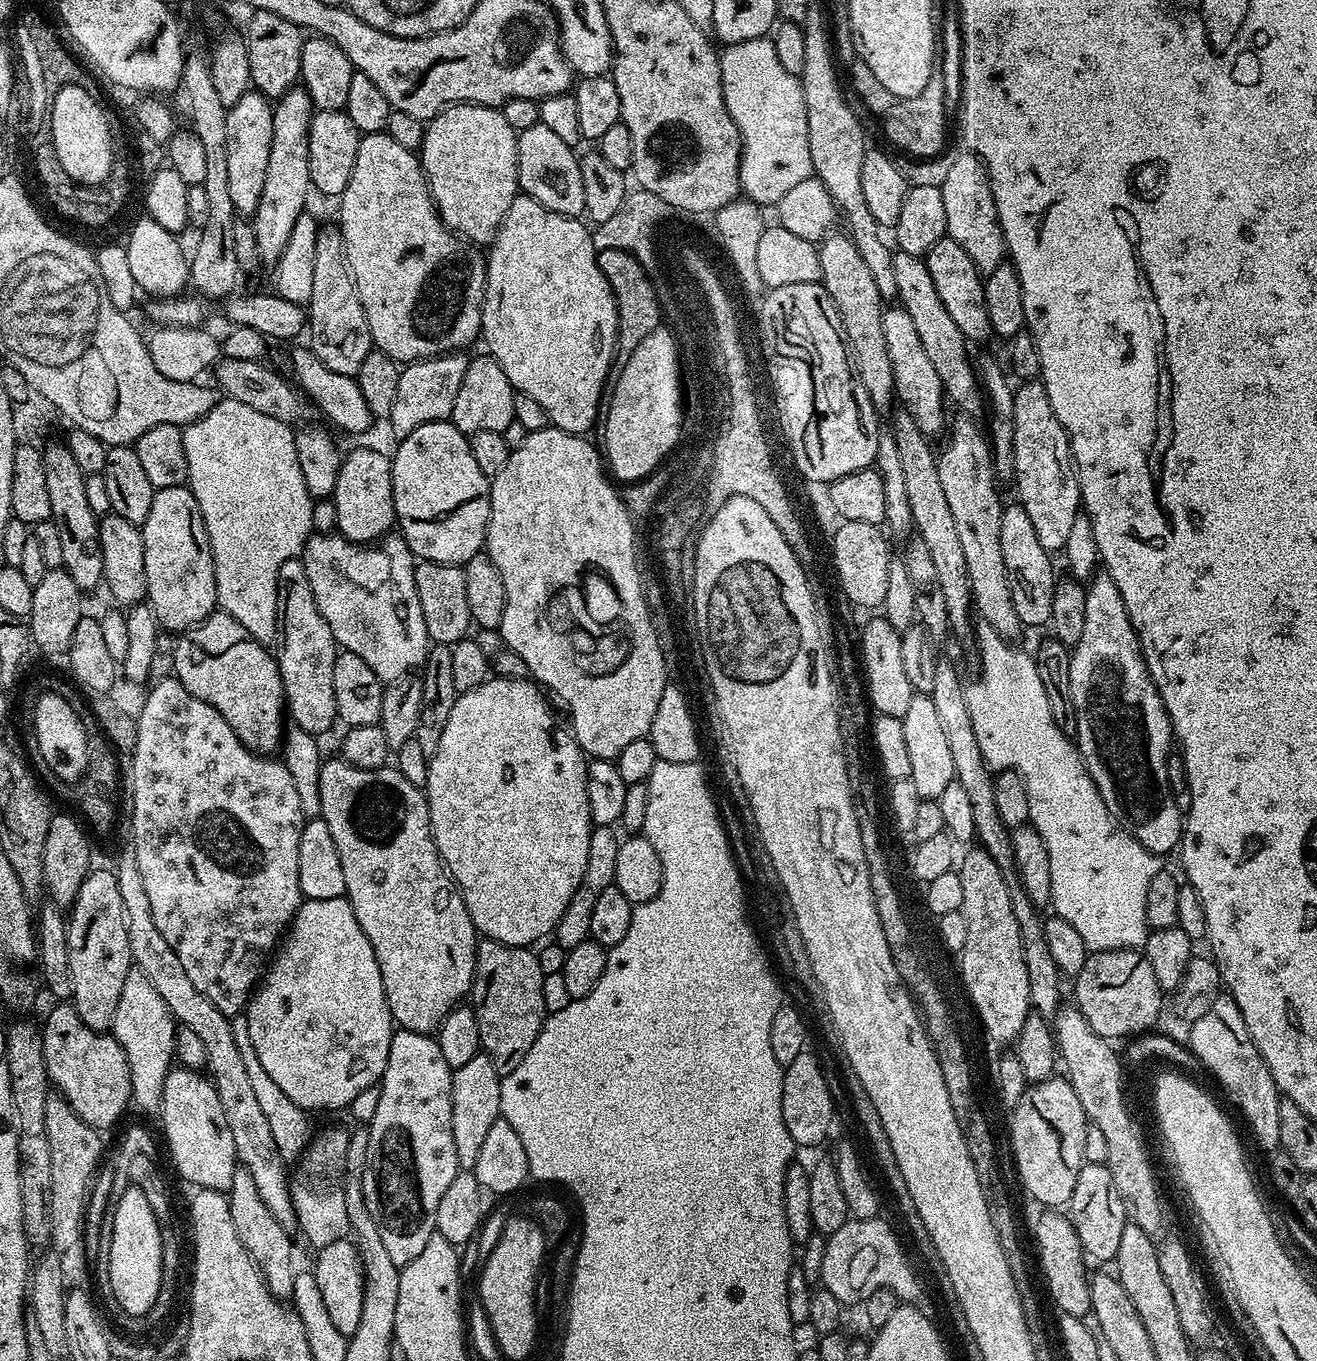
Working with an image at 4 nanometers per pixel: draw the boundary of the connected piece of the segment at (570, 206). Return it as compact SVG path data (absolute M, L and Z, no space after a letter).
M539 123L530 126L530 130L522 130L516 138L518 150L519 191L523 195L534 198L546 210L557 212L563 216L585 215L586 190L582 190L582 170L573 145L562 142L550 130L550 126Z

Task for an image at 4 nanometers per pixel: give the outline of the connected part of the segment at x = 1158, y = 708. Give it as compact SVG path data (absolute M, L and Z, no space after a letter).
M1107 574L1093 575L1090 583L1087 585L1086 623L1082 630L1082 638L1078 638L1075 648L1071 649L1071 654L1070 694L1074 698L1074 714L1076 715L1074 743L1076 747L1080 749L1080 756L1084 760L1084 765L1088 768L1090 778L1094 778L1094 782L1098 786L1098 794L1106 802L1110 814L1118 822L1119 827L1123 829L1123 831L1129 832L1138 842L1142 842L1142 846L1146 846L1146 850L1151 852L1153 856L1163 858L1167 852L1175 853L1182 839L1182 809L1177 806L1176 793L1168 781L1168 766L1170 763L1168 747L1173 747L1174 744L1172 723L1168 717L1168 711L1164 709L1162 698L1158 694L1156 683L1152 681L1152 675L1144 661L1144 655L1140 649L1140 639L1136 637L1134 626L1126 614L1126 606L1122 602L1122 594L1118 590L1118 586L1114 584Z

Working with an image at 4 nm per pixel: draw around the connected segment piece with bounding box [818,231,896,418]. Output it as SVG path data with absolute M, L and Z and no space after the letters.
M843 231L835 232L825 236L818 244L819 283L824 285L826 294L830 294L834 306L838 306L842 326L846 326L848 350L852 354L856 375L862 378L862 386L866 386L866 394L870 394L870 402L877 416L884 418L893 411L896 400L894 370L890 367L890 353L886 350L886 337L882 334L886 304L878 294L878 286L874 282L874 274L870 274L870 266L866 266L862 254L858 254L854 242Z

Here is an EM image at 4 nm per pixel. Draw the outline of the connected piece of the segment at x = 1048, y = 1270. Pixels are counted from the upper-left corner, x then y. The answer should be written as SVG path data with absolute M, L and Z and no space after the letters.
M1052 1210L1036 1224L1036 1248L1040 1251L1040 1268L1044 1271L1044 1280L1048 1283L1048 1292L1052 1300L1065 1316L1087 1317L1092 1311L1090 1298L1090 1272L1084 1269L1086 1257L1078 1242L1071 1219L1059 1211Z

